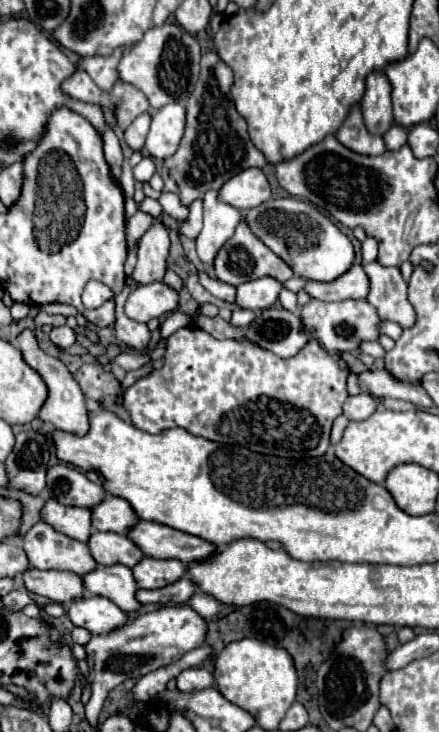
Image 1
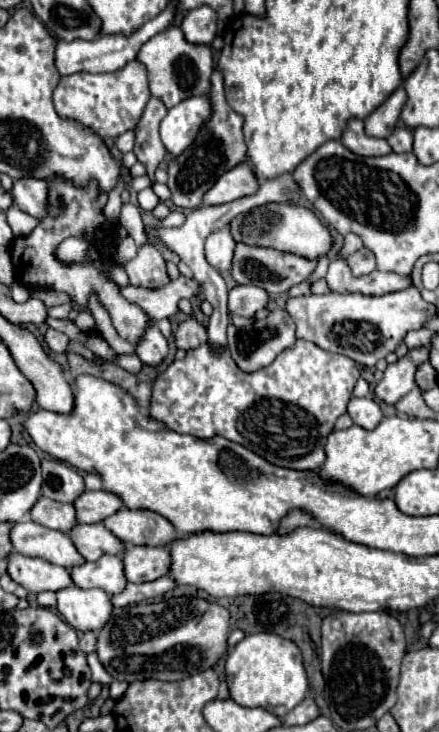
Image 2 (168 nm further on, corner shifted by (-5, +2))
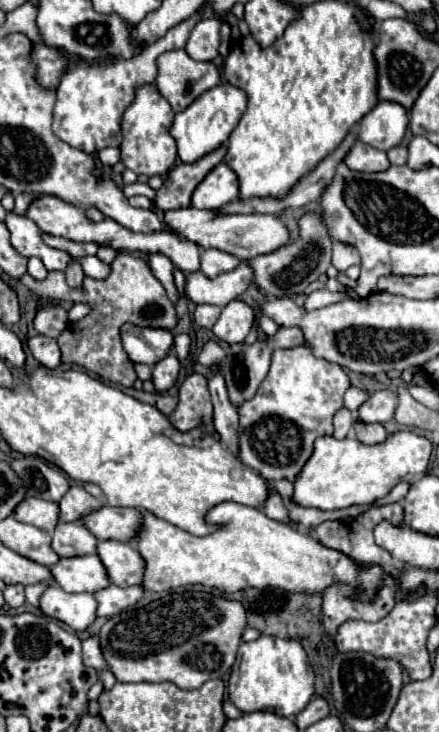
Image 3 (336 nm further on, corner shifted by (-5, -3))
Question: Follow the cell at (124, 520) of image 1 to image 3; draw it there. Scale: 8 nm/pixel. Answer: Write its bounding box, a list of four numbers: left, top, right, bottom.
[60,486,102,522]

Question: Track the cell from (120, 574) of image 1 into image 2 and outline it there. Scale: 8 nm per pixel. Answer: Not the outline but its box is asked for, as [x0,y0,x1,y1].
[70,555,126,595]

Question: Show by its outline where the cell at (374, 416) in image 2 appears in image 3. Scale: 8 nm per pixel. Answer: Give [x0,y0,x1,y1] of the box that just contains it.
[354,420,388,444]

